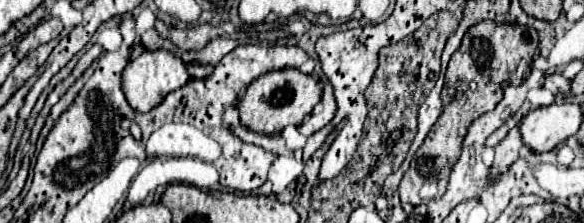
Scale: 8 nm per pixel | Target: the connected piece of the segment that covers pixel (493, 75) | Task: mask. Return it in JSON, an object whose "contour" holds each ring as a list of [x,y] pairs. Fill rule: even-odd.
{"contour":[[[479,22],[471,26],[461,42],[461,48],[451,56],[447,72],[445,72],[445,86],[441,92],[443,98],[443,114],[427,134],[425,142],[417,150],[411,160],[407,174],[399,184],[401,204],[427,204],[431,198],[441,196],[447,188],[449,172],[459,160],[463,138],[475,118],[493,110],[503,98],[503,84],[511,84],[515,78],[515,70],[523,58],[533,56],[539,48],[539,38],[535,30],[515,24],[495,24],[495,22]]]}

